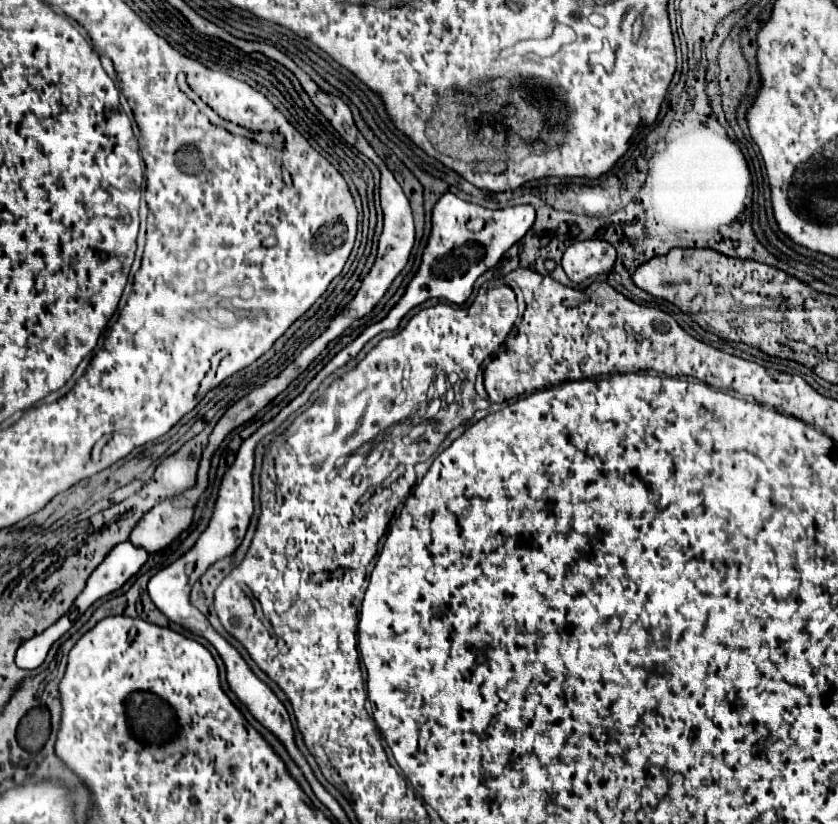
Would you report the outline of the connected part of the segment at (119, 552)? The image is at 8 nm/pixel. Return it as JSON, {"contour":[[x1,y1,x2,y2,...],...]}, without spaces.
{"contour":[[130,541,118,543,106,559,94,569,88,577,82,593,74,601,74,607,82,615,99,598,122,587,148,559,148,553,142,547,132,545]]}

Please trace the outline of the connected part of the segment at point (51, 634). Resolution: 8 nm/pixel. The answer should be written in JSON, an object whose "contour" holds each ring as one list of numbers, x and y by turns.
{"contour":[[64,615,54,625,50,625,44,633,34,635,32,639,24,641,16,651,16,665,20,669,36,669,36,667,40,667,44,663,52,643,58,641,70,627,72,627,72,619,68,615]]}

